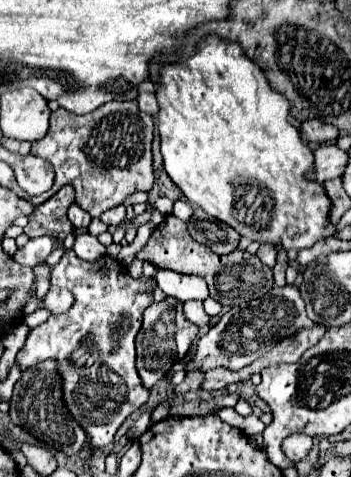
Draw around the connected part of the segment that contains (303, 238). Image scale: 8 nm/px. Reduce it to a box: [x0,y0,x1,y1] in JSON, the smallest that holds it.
[157,35,335,249]

